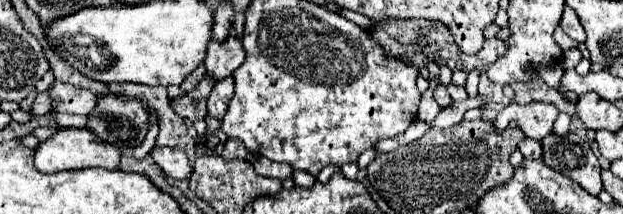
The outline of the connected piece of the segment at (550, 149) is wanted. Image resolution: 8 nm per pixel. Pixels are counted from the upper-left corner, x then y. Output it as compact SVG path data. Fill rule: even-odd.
M547 135L541 139L543 163L579 183L587 193L599 195L603 189L601 167L589 143L579 135Z

